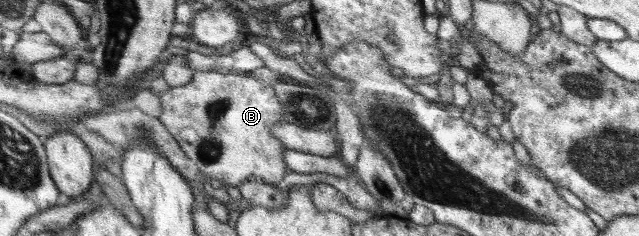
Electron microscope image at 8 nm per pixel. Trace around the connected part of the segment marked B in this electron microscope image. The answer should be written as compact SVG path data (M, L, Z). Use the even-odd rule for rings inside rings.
M214 68L207 72L194 71L193 80L178 87L169 87L161 93L161 114L158 120L178 142L181 150L197 165L197 168L212 178L218 186L239 186L250 178L260 178L267 183L279 183L291 170L284 161L284 144L275 138L270 128L281 124L281 103L274 88L251 77L250 72L221 72Z

